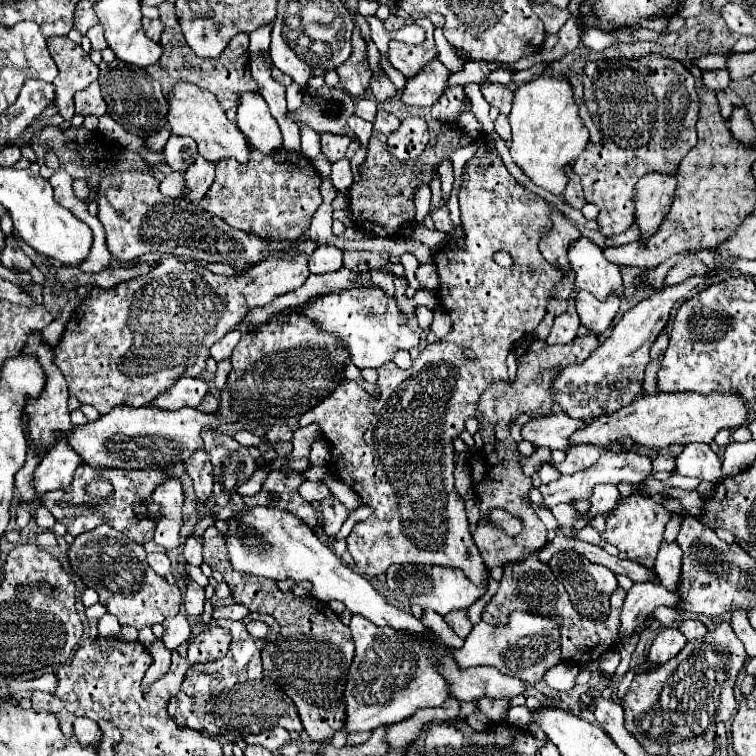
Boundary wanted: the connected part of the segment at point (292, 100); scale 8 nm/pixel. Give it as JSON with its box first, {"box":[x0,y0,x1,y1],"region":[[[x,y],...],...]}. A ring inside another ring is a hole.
{"box":[287,84,303,112],"region":[[[291,84],[287,88],[287,108],[289,112],[299,110],[303,104],[303,88],[299,88],[299,84]]]}

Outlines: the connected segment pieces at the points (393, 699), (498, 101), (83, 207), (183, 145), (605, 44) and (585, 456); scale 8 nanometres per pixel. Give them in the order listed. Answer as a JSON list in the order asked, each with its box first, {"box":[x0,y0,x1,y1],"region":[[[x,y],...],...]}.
[{"box":[345,614,451,734],"region":[[[357,614],[351,616],[351,634],[355,640],[355,658],[345,686],[345,728],[351,734],[401,722],[419,708],[443,704],[451,694],[447,682],[431,668],[427,644],[419,644],[419,640],[411,640],[411,636],[401,636],[401,632],[393,628],[379,628]]]},{"box":[481,84,513,116],"region":[[[483,84],[481,92],[483,92],[483,98],[491,106],[495,106],[501,114],[509,116],[511,106],[513,106],[513,92],[507,86],[503,86],[503,84]]]},{"box":[49,170,103,236],"region":[[[63,170],[55,172],[55,174],[49,178],[49,184],[53,186],[55,200],[57,200],[63,208],[71,210],[71,212],[73,212],[79,220],[83,220],[89,228],[93,228],[93,236],[99,236],[99,232],[103,232],[101,222],[99,222],[95,216],[91,216],[89,210],[87,210],[87,204],[81,202],[81,200],[75,196],[75,192],[73,192],[73,178],[71,178],[67,172],[63,172]]]},{"box":[163,136,197,172],"region":[[[171,136],[163,148],[165,164],[175,172],[185,172],[197,160],[197,144],[191,138]]]},{"box":[581,26,617,52],"region":[[[581,26],[581,44],[593,52],[601,52],[605,48],[609,48],[611,44],[615,44],[617,38],[615,34],[609,34],[609,32],[603,32],[599,28],[587,28],[587,26]]]},{"box":[549,444,601,475],"region":[[[573,444],[567,450],[565,462],[556,464],[553,461],[549,461],[549,464],[562,475],[571,475],[573,472],[579,472],[579,470],[589,468],[591,464],[595,464],[599,456],[601,456],[601,452],[593,444]]]}]

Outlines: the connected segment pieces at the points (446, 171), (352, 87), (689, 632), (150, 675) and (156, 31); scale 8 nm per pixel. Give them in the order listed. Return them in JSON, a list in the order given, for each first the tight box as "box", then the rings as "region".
[{"box":[438,160,454,205],"region":[[[444,160],[441,162],[438,168],[438,173],[441,180],[441,200],[443,200],[443,205],[447,204],[452,185],[454,182],[454,173],[453,173],[453,165],[450,160]]]},{"box":[337,28,373,98],"region":[[[359,28],[353,30],[353,54],[349,56],[349,60],[345,60],[337,68],[337,74],[341,78],[343,88],[355,98],[363,96],[365,90],[369,88],[369,80],[371,80],[373,72],[371,72],[369,60],[367,60],[367,44],[365,44],[363,36],[359,34]]]},{"box":[679,618,707,640],"region":[[[685,618],[683,622],[679,622],[679,630],[687,640],[699,640],[707,634],[707,626],[699,618]]]},{"box":[143,640,171,690],"region":[[[157,640],[157,642],[149,648],[149,652],[151,652],[151,656],[153,656],[153,664],[149,666],[149,670],[147,670],[145,676],[143,676],[143,688],[145,688],[145,690],[147,690],[157,678],[161,678],[161,676],[167,672],[169,664],[171,664],[171,650],[167,650],[161,640]]]},{"box":[143,18,163,42],"region":[[[143,18],[143,30],[145,30],[145,36],[151,38],[153,42],[159,42],[159,36],[163,32],[163,24],[161,20],[151,20],[151,18]]]}]

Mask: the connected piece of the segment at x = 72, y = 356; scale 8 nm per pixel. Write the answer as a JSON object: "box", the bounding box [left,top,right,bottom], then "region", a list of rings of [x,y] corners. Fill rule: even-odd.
{"box":[53,256,307,414],"region":[[[167,256],[153,272],[127,280],[127,284],[119,284],[119,288],[93,288],[73,310],[71,320],[65,324],[61,342],[53,348],[55,366],[65,376],[69,394],[81,404],[95,406],[101,414],[107,414],[119,404],[133,408],[147,406],[155,396],[175,384],[177,378],[201,376],[209,358],[209,348],[215,342],[231,332],[249,310],[265,306],[273,298],[299,288],[307,276],[307,256],[265,258],[243,276],[219,276],[199,266],[197,260]]]}

